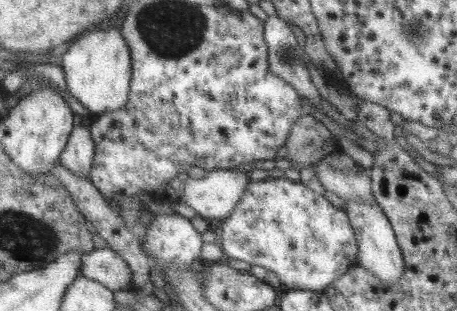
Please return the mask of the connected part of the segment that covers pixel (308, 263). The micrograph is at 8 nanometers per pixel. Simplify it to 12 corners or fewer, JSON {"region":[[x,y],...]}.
{"region":[[285,177],[249,182],[225,259],[288,290],[356,264],[346,212]]}

